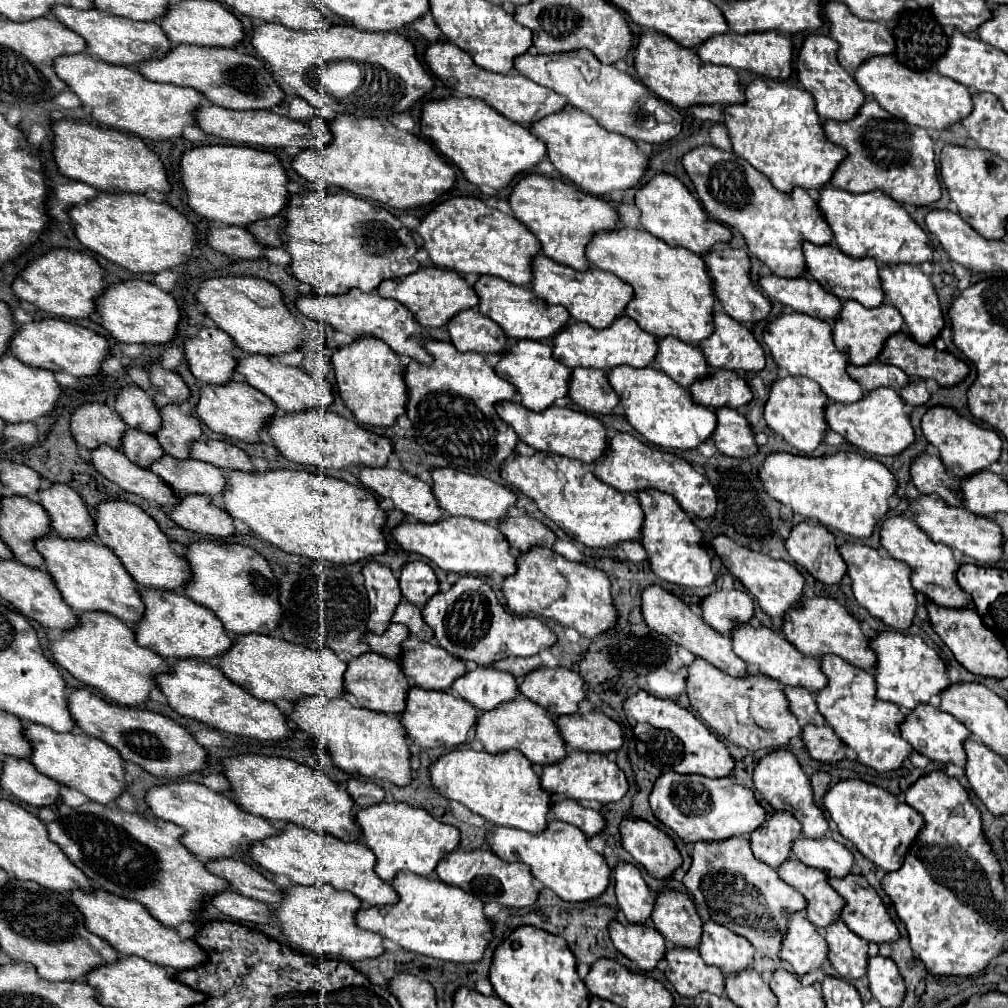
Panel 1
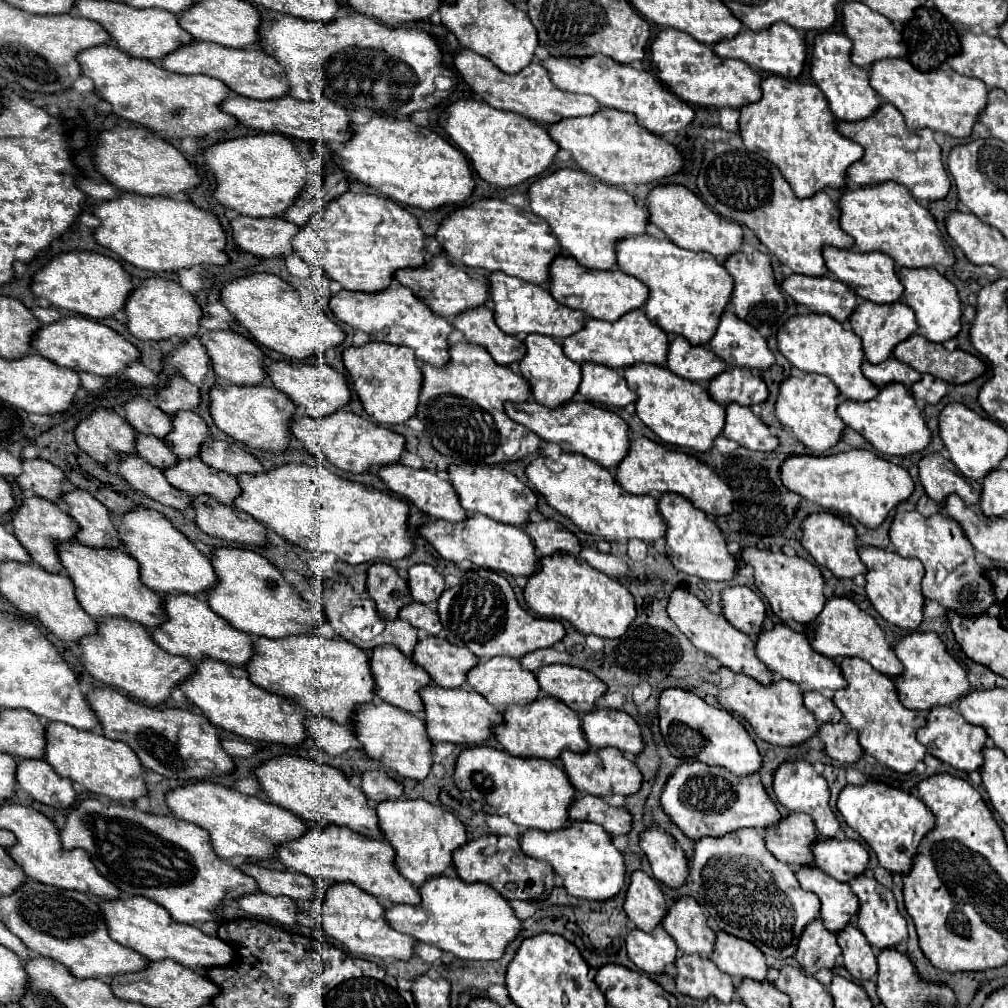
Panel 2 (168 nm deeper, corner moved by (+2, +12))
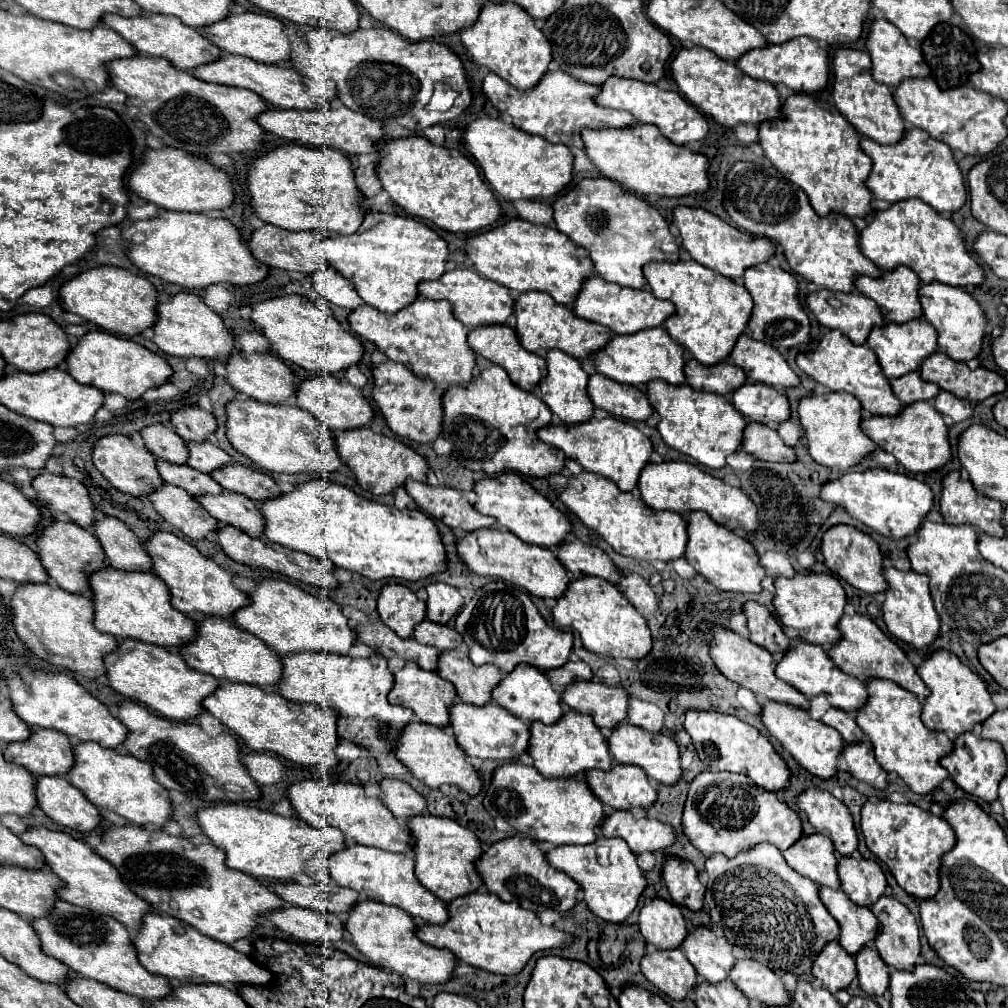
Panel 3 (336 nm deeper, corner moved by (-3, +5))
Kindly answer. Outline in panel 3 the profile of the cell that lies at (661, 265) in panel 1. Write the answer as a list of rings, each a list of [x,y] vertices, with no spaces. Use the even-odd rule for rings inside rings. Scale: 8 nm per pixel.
[[[692,259],[676,263],[648,263],[648,267],[644,267],[644,279],[656,297],[674,303],[676,313],[664,321],[664,329],[674,341],[680,341],[696,361],[714,365],[730,355],[728,351],[732,351],[738,335],[746,329],[754,305],[750,293],[740,281],[728,279]]]

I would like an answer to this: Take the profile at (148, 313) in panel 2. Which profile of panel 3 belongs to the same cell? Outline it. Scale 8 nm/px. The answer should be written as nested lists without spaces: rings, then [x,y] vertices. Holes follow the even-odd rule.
[[[176,293],[170,299],[158,301],[156,323],[152,325],[154,343],[168,355],[176,357],[202,357],[212,359],[214,355],[228,355],[232,345],[232,335],[224,327],[224,321],[218,313],[204,305],[204,301],[194,293]]]

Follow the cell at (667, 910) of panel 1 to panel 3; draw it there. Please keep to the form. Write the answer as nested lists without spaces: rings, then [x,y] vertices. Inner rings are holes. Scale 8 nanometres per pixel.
[[[698,925],[690,931],[680,949],[694,965],[698,975],[710,983],[724,981],[736,963],[728,941],[724,937],[716,937],[706,925]]]

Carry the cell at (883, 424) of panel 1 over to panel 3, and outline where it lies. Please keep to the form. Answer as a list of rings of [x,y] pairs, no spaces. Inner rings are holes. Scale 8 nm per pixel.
[[[912,403],[912,407],[902,407],[902,411],[896,417],[864,417],[860,421],[860,427],[874,443],[880,443],[880,449],[894,455],[896,461],[912,473],[928,473],[932,469],[940,469],[952,459],[948,427],[942,421],[942,415],[932,407],[932,403]]]

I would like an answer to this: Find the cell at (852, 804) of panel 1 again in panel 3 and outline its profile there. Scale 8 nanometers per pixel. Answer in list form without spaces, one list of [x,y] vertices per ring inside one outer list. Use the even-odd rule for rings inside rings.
[[[866,803],[860,811],[860,829],[868,849],[888,865],[898,885],[916,899],[934,897],[938,891],[938,867],[946,851],[954,847],[956,835],[952,827],[930,811],[924,811],[910,803]]]

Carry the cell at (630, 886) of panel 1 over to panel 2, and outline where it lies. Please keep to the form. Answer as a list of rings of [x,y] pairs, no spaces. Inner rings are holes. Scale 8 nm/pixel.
[[[641,870],[633,872],[631,876],[625,912],[627,918],[643,932],[651,932],[655,926],[659,926],[667,914],[667,902],[659,884]]]

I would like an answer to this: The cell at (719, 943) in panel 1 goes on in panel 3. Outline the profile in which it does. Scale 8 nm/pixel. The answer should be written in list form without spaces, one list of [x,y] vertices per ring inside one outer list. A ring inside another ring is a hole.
[[[740,959],[730,971],[732,983],[760,1005],[788,1005],[790,993],[784,989],[782,979],[762,963],[752,959]]]

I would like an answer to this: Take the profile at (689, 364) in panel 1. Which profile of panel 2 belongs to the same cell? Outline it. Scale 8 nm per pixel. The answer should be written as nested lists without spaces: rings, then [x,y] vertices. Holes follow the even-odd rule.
[[[677,336],[673,338],[669,348],[667,368],[685,380],[709,382],[719,376],[727,366],[707,346],[691,346],[687,340]]]

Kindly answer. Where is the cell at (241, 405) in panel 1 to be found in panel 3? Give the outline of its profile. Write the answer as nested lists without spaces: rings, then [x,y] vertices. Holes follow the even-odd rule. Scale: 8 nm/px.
[[[236,397],[226,405],[226,437],[228,441],[234,445],[234,449],[238,449],[242,455],[246,455],[248,459],[252,459],[256,463],[256,467],[264,469],[264,471],[276,471],[276,473],[332,473],[336,471],[342,461],[340,457],[330,457],[330,453],[326,453],[324,449],[318,447],[316,437],[318,437],[318,421],[306,413],[304,409],[296,407],[296,405],[274,405],[274,403],[262,403],[250,397]]]

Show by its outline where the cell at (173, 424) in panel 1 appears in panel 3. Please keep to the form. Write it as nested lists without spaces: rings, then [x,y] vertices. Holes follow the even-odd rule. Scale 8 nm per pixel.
[[[204,441],[204,443],[186,443],[188,447],[188,465],[192,469],[198,469],[202,473],[210,473],[214,469],[218,469],[220,465],[226,465],[226,463],[232,463],[232,457],[222,451],[218,445],[210,443],[210,441]]]

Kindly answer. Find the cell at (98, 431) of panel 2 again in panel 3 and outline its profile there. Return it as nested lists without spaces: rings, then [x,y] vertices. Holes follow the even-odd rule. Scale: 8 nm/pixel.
[[[106,435],[100,437],[94,443],[92,449],[92,461],[94,467],[122,493],[130,493],[130,495],[146,495],[150,491],[154,491],[156,487],[160,487],[164,481],[160,479],[158,471],[156,471],[156,457],[144,449],[144,447],[136,447],[132,443],[130,437],[126,435]]]

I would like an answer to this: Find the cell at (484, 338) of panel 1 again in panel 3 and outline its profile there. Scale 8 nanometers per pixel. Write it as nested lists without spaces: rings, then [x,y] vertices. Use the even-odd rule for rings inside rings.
[[[488,325],[488,327],[472,329],[468,333],[468,345],[484,359],[500,365],[510,375],[510,379],[526,391],[532,391],[540,383],[540,379],[546,375],[546,361],[542,361],[540,355],[532,355],[524,351],[524,347],[520,347],[516,333],[510,325]]]

